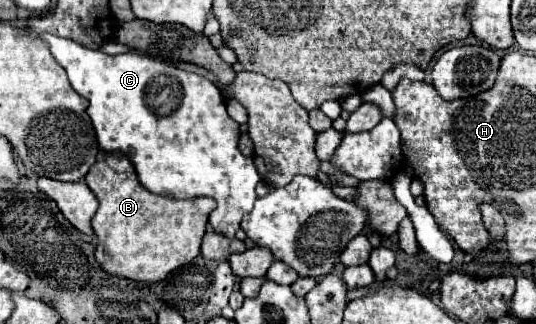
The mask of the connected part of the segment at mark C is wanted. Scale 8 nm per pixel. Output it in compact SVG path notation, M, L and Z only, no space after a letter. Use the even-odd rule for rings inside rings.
M42 34L40 38L48 44L54 60L66 70L72 88L88 98L88 116L94 124L98 146L104 152L118 150L122 154L128 154L130 162L136 168L140 184L152 194L170 196L174 200L194 196L214 198L216 210L210 214L210 226L214 232L226 238L234 238L242 216L248 214L254 206L254 188L260 182L260 176L254 168L252 158L240 154L238 150L240 128L238 122L226 114L226 100L222 98L216 84L200 74L178 70L176 66L160 62L159 58L139 52L130 51L111 56L102 50L86 48L84 44L68 38L58 38L52 34Z

